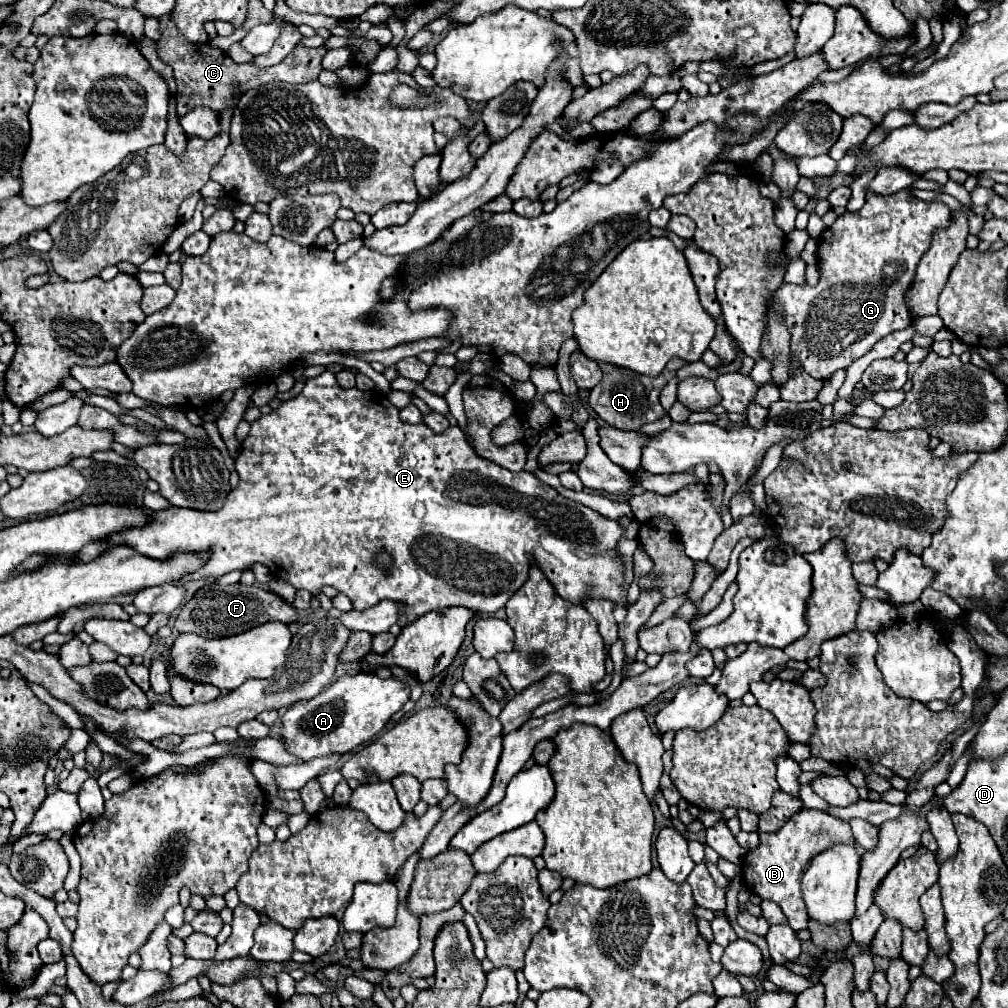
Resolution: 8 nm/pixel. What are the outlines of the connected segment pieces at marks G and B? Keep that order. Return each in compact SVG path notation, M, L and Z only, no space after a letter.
M898 191L890 197L870 197L868 193L866 205L860 211L840 215L818 237L818 285L803 287L784 283L776 290L776 307L782 307L786 313L782 317L792 333L792 359L798 357L812 377L828 379L838 369L846 369L854 359L868 353L876 341L898 329L906 329L912 321L904 305L904 293L914 281L918 261L932 245L932 235L946 225L950 225L950 209L946 203L922 201L908 191Z
M802 809L796 815L792 815L780 831L760 833L760 845L746 855L742 865L744 879L748 879L746 885L758 897L774 901L784 911L788 925L794 931L806 929L808 913L798 881L802 879L802 873L806 865L810 865L812 857L816 857L818 853L822 853L822 849L828 849L828 845L834 845L838 841L852 841L850 823L838 821L836 817L830 817L828 813L818 809Z

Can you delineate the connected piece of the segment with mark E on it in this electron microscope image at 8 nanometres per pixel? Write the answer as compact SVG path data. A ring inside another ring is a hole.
M324 371L318 377L308 379L304 389L296 397L292 397L288 401L282 401L282 405L278 409L274 409L272 413L268 413L262 419L258 419L252 425L250 435L244 439L242 447L244 449L236 457L236 471L240 475L240 483L238 483L236 489L230 491L228 499L226 499L226 505L220 511L202 513L202 511L174 507L174 505L170 505L168 509L162 509L162 511L150 511L146 525L124 529L120 533L110 533L110 537L106 537L104 543L90 543L90 545L82 547L78 551L78 555L76 555L76 561L78 563L94 561L112 545L130 545L132 549L136 549L144 557L158 559L158 561L166 561L166 559L170 559L170 557L174 557L178 553L210 553L208 561L198 571L180 577L178 581L174 581L176 585L184 585L184 583L198 581L198 579L216 579L216 577L220 577L224 573L230 573L234 569L248 571L248 569L252 569L254 563L262 563L262 565L266 565L270 569L270 573L274 577L280 577L280 579L288 581L296 589L306 589L312 595L318 595L324 585L336 587L338 591L342 591L344 595L348 595L352 599L354 609L358 609L358 611L366 611L366 609L370 609L372 605L376 605L376 603L380 603L384 599L390 599L390 601L396 601L400 605L406 605L406 607L400 609L400 619L398 619L400 627L414 623L418 617L422 617L428 611L438 611L438 609L446 609L446 607L466 607L466 609L472 609L476 613L498 611L500 607L506 605L506 601L512 597L512 593L518 587L522 587L524 581L528 579L528 571L530 571L528 555L536 557L536 561L544 569L544 575L556 587L558 595L562 599L570 601L570 603L584 601L584 597L588 593L602 595L602 597L614 601L616 605L624 601L624 593L622 593L622 579L624 579L624 575L622 575L622 563L620 563L618 553L616 553L616 543L618 543L618 539L622 535L634 539L636 533L638 533L638 521L634 521L628 529L622 529L618 525L618 521L610 521L610 519L602 517L600 513L592 511L590 507L584 507L580 503L574 503L574 501L558 495L552 487L548 487L542 481L538 481L532 473L528 473L528 471L510 473L508 469L502 469L500 465L494 465L494 463L478 457L472 451L472 447L466 441L466 435L462 433L460 427L448 427L444 433L434 433L424 423L416 423L416 425L402 423L398 419L398 409L380 391L338 389L334 373ZM380 551L388 553L392 557L390 569L380 569L380 565L374 563L376 555Z

